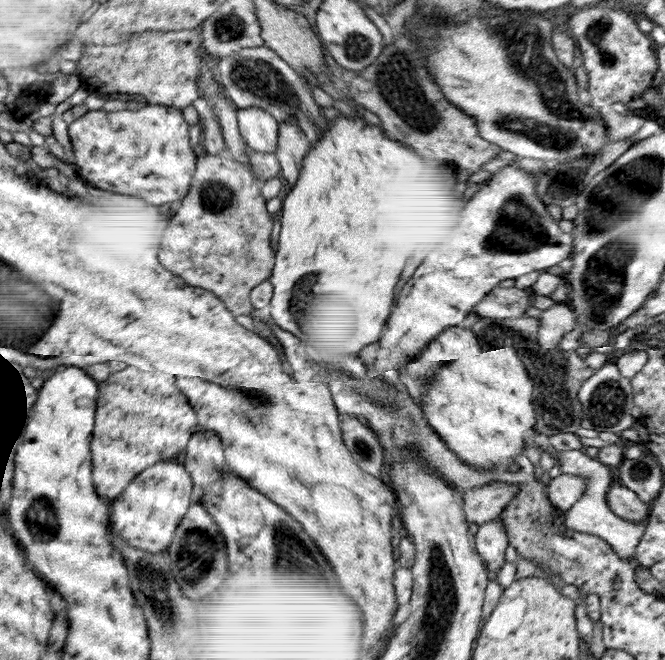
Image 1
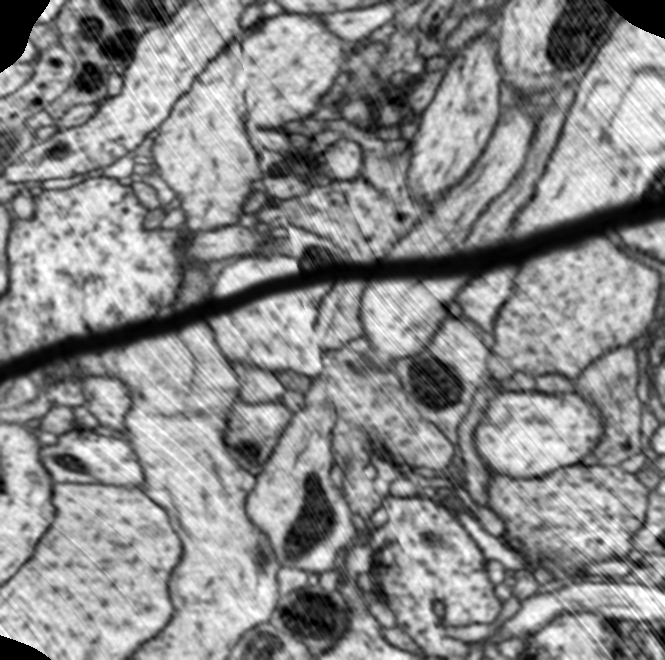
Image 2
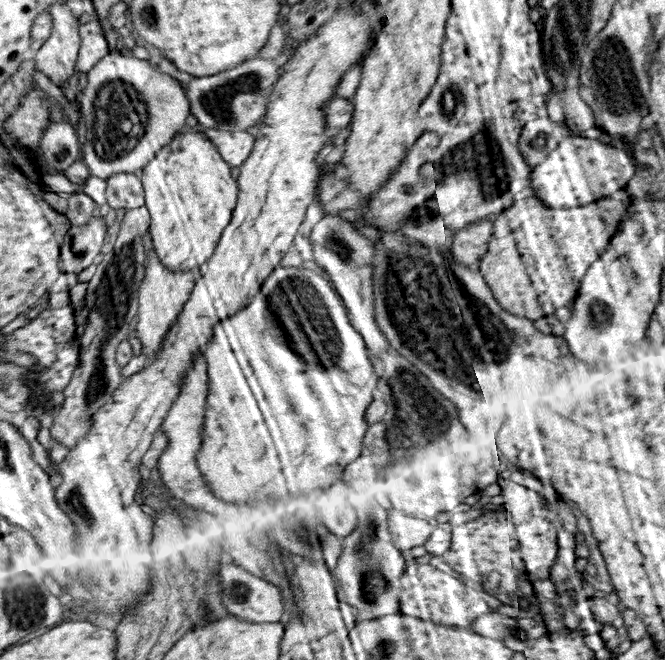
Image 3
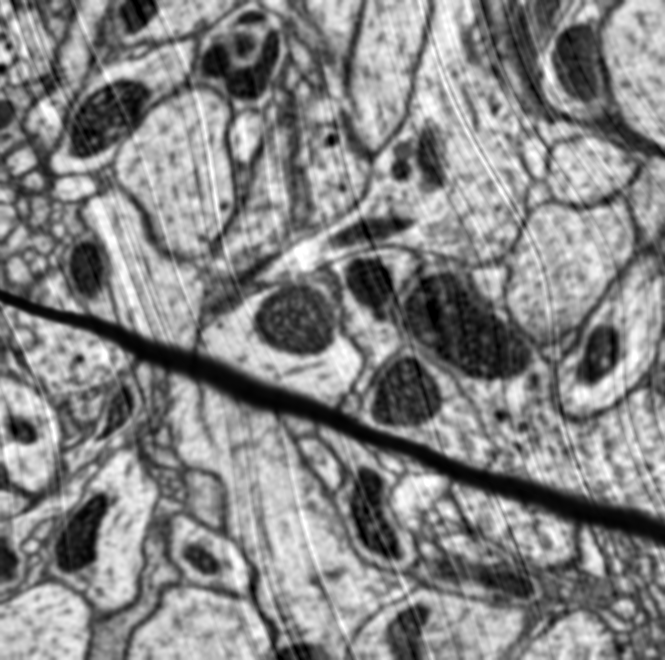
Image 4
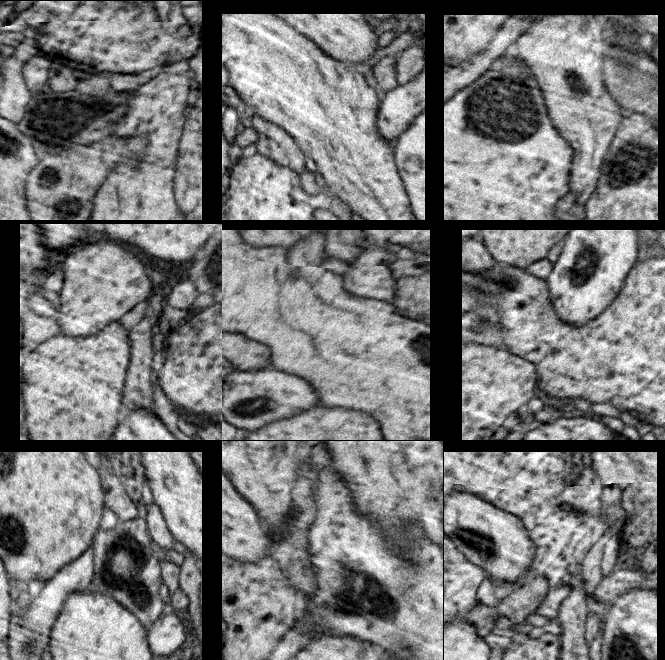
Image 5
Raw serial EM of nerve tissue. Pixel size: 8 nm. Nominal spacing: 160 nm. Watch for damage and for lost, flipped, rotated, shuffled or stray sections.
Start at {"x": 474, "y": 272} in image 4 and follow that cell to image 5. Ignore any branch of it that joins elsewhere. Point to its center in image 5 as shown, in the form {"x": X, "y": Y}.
{"x": 469, "y": 255}

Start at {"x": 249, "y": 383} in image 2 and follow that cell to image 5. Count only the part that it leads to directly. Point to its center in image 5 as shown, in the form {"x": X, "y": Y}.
{"x": 308, "y": 254}

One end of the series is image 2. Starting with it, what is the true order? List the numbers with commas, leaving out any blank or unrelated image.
2, 5, 4, 3, 1

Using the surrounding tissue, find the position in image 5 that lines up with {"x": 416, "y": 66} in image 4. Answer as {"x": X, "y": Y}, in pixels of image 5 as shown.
{"x": 289, "y": 478}

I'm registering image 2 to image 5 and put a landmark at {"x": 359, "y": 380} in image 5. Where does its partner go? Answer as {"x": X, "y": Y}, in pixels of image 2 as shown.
{"x": 201, "y": 523}

